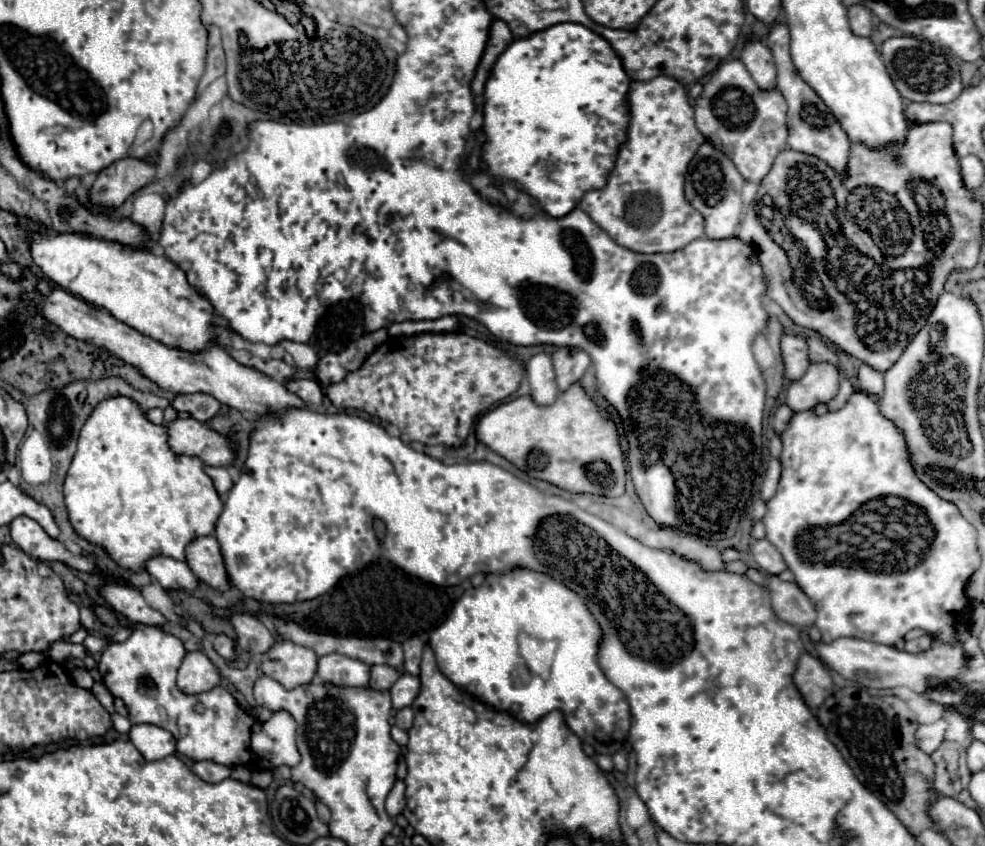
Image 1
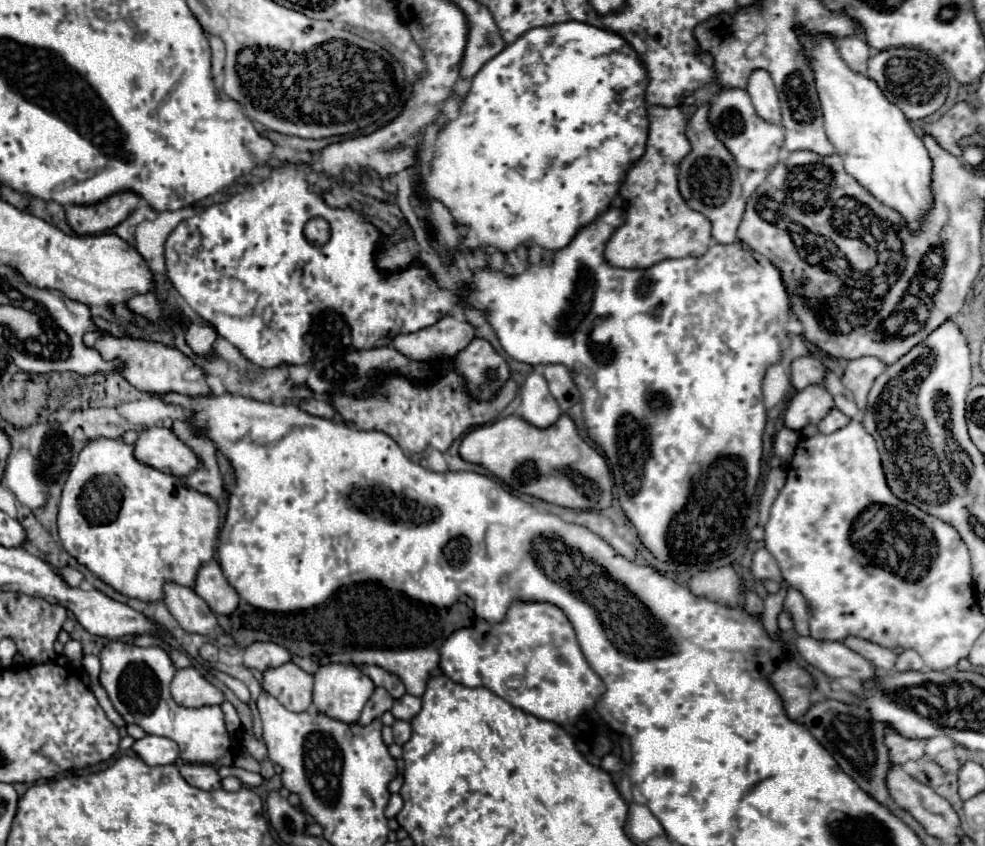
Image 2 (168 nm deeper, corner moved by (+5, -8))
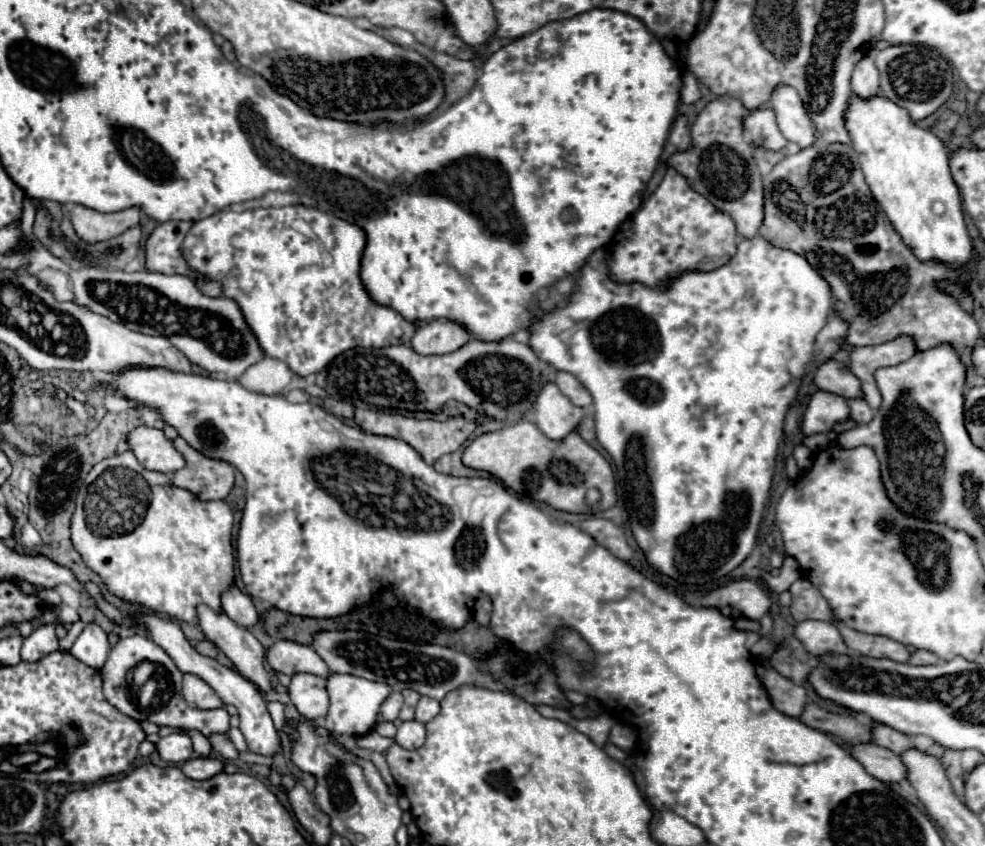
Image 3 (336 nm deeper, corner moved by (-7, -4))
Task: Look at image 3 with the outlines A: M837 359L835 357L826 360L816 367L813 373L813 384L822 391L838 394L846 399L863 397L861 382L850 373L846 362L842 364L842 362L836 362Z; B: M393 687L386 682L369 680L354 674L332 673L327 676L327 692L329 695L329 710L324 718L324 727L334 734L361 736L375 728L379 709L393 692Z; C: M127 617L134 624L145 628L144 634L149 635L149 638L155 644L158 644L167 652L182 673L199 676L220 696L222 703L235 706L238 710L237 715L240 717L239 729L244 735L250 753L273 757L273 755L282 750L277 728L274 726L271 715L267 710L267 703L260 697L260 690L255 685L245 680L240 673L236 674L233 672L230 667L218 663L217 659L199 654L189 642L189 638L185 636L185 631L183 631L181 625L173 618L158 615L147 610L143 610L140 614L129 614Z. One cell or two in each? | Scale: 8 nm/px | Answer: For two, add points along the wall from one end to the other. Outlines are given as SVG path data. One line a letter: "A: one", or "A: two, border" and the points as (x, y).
A: one
B: one
C: one

